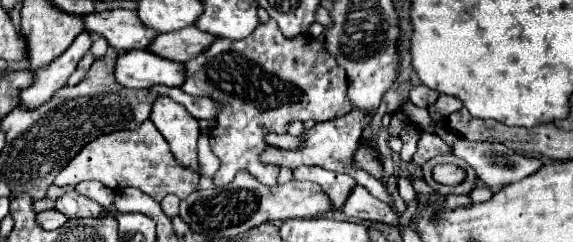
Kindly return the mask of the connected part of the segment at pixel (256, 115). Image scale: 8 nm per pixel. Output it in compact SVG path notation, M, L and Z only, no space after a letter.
M272 20L266 24L260 22L256 32L252 32L244 40L216 38L216 42L208 50L198 54L194 60L186 62L186 82L182 90L188 92L190 96L212 98L220 106L216 114L216 126L212 128L214 136L210 132L212 152L220 158L220 170L214 176L216 186L226 186L240 170L248 170L258 182L274 186L280 170L276 166L266 166L258 160L260 152L268 148L268 144L264 142L264 136L268 132L286 134L288 124L294 120L314 118L318 122L326 122L332 118L340 118L352 110L352 102L346 96L348 82L344 68L340 68L336 64L336 58L332 58L332 54L324 50L324 44L312 36L298 36L290 40L280 32L276 22Z

